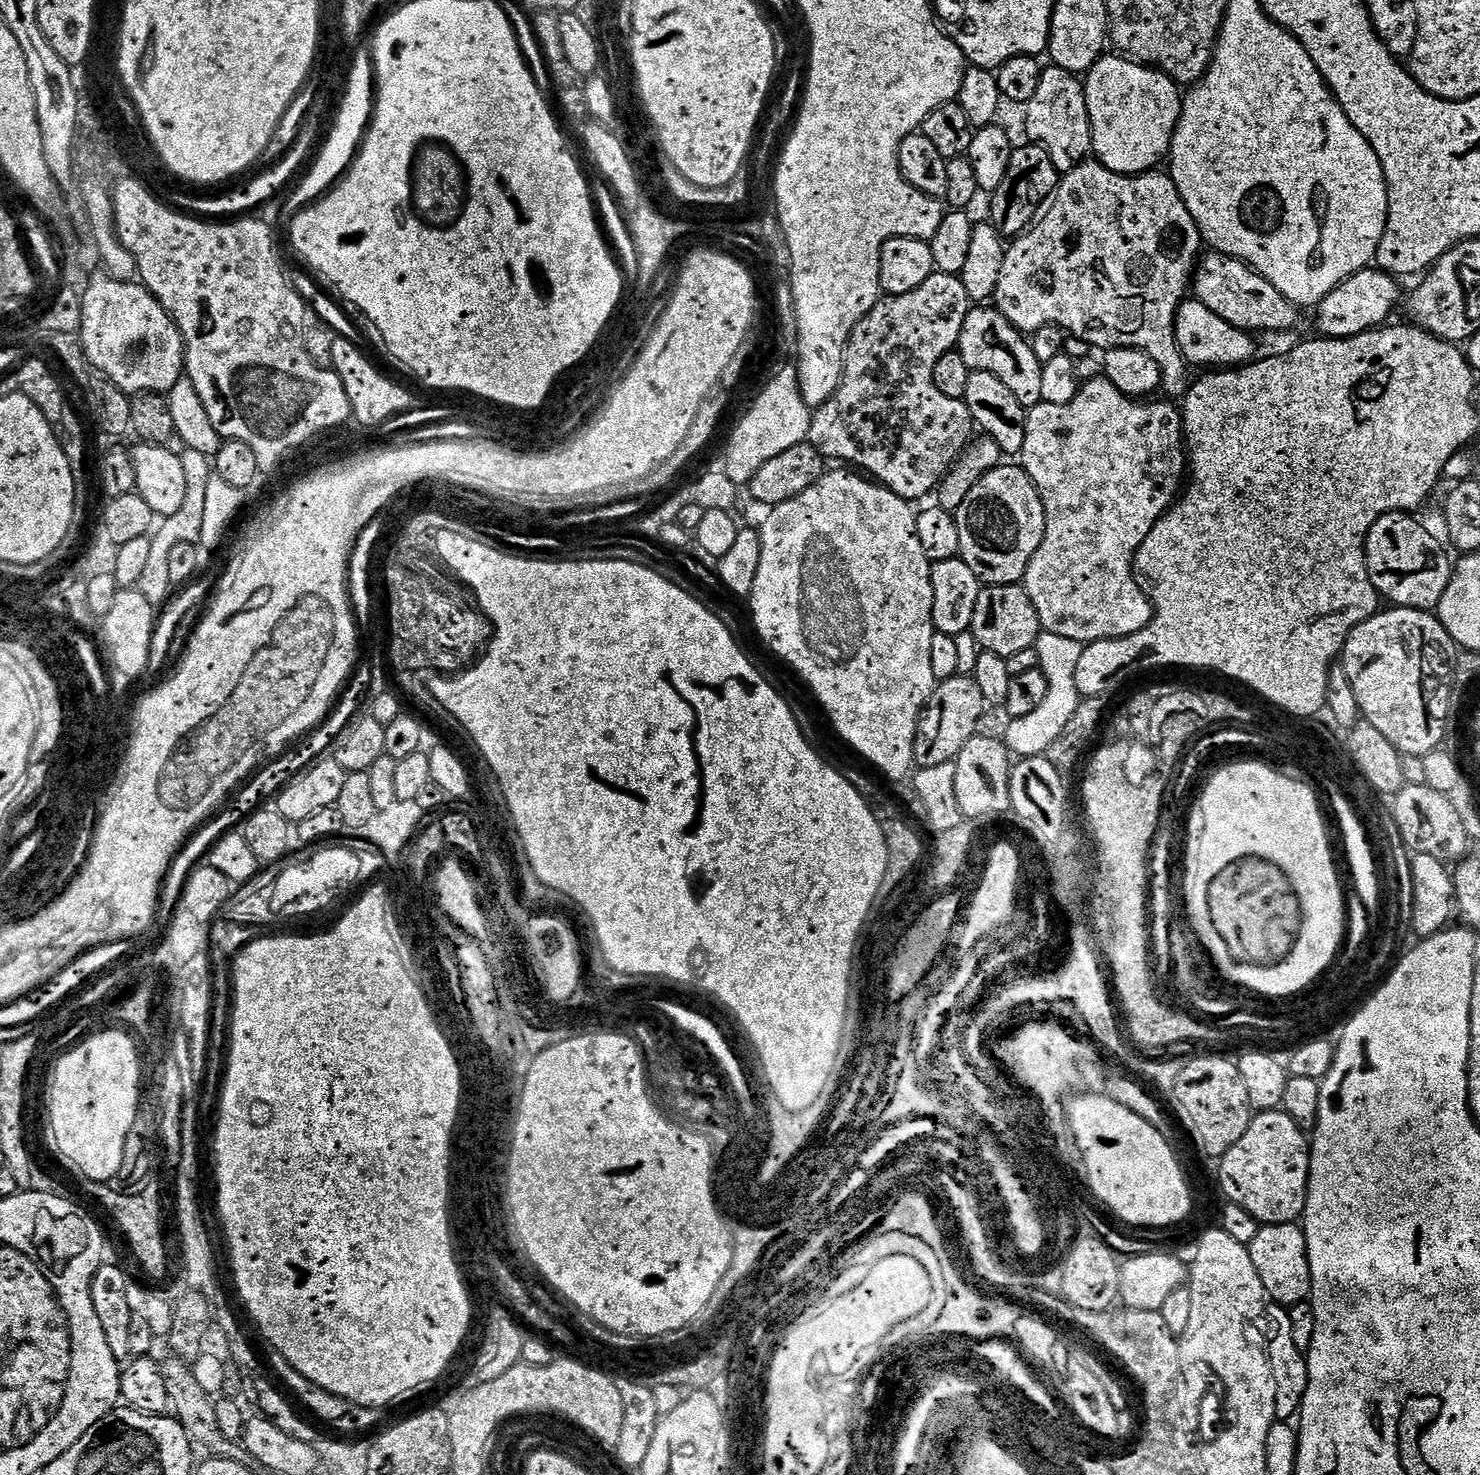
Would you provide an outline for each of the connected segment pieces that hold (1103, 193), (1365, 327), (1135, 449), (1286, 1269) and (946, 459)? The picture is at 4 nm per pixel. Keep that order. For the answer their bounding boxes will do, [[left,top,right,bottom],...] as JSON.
[[994,158,1202,398],[1316,266,1402,340],[1018,378,1186,645],[1248,1223,1312,1306],[807,272,974,502]]

